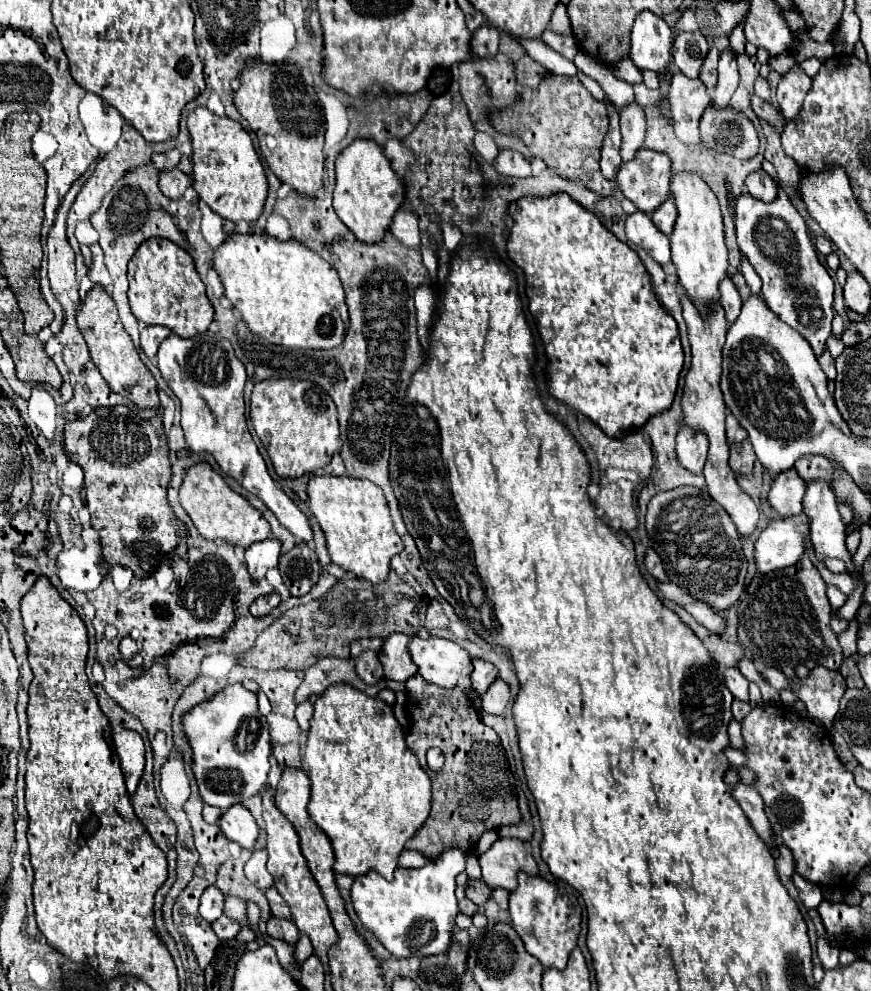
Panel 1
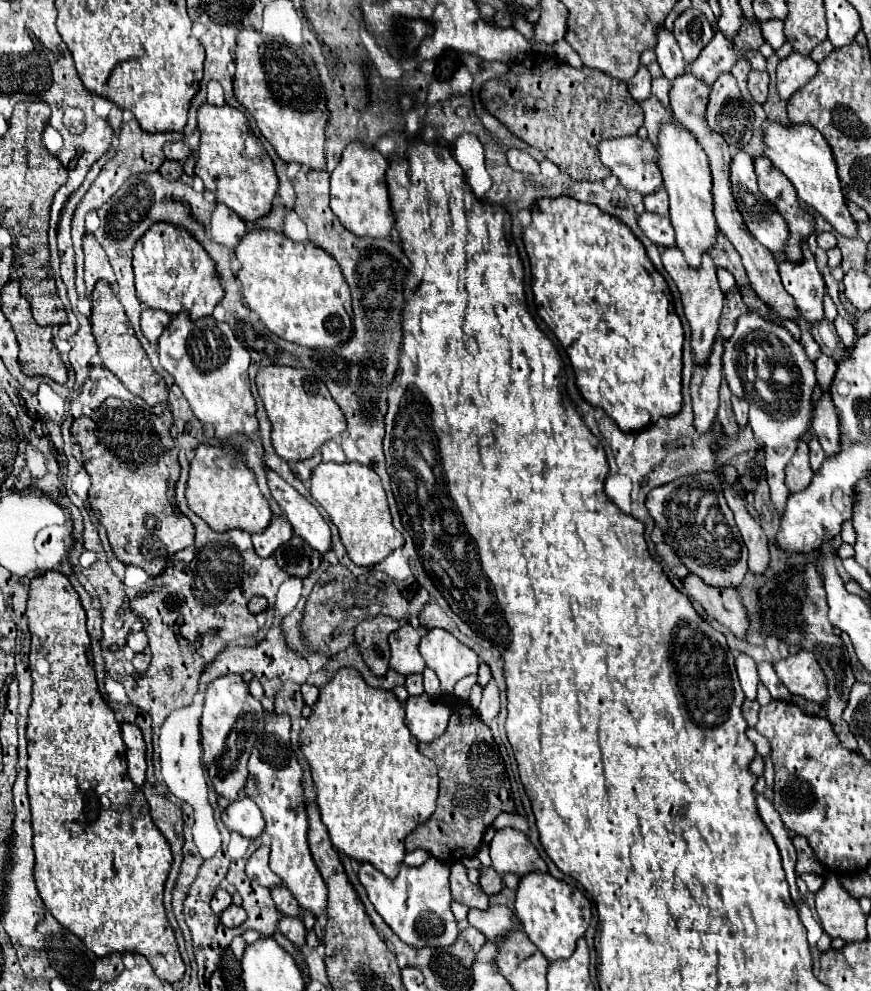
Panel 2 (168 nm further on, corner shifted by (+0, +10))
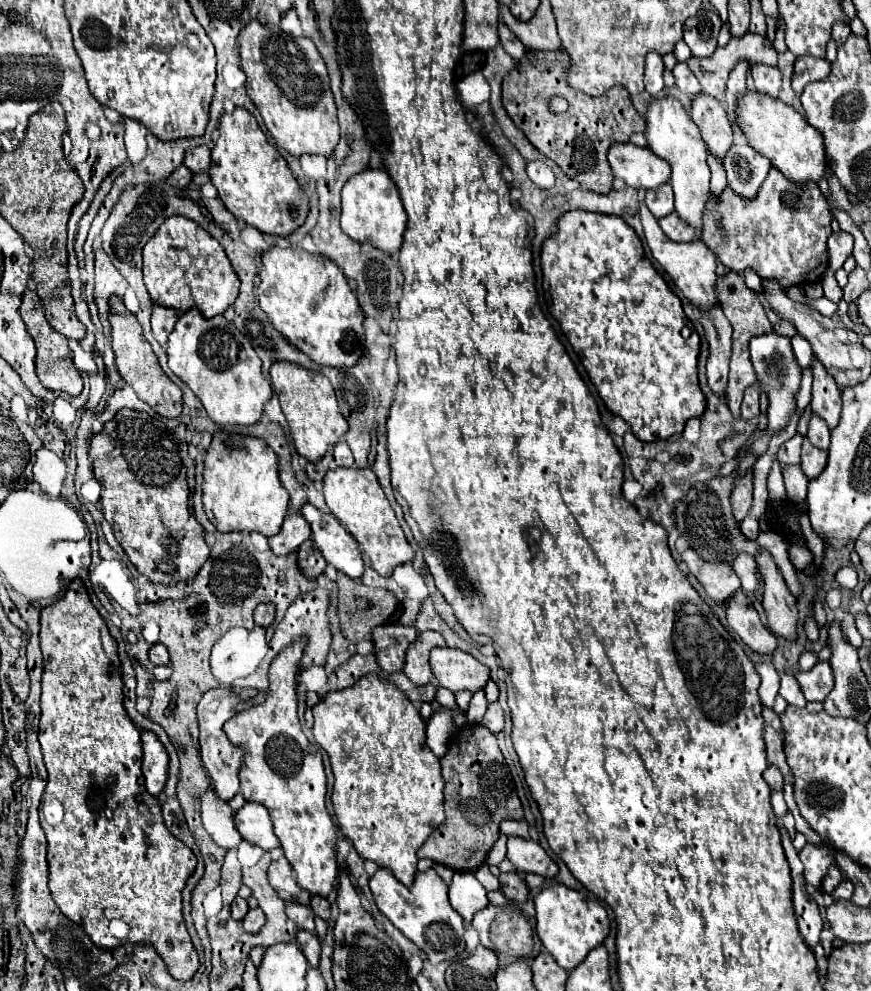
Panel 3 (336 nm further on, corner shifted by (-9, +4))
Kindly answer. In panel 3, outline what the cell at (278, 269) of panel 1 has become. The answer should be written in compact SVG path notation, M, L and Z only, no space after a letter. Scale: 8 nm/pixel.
M279 248L261 254L263 270L259 270L257 298L261 310L269 316L271 324L301 352L305 352L313 362L323 366L353 366L363 354L363 312L357 304L355 294L347 286L345 274L337 268L335 262L325 256L311 254L303 248Z

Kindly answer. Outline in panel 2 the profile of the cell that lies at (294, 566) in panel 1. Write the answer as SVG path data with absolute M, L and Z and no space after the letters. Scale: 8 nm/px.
M296 534L290 538L290 542L286 542L286 546L280 546L274 552L274 558L284 572L298 578L306 578L320 566L322 560L322 556Z

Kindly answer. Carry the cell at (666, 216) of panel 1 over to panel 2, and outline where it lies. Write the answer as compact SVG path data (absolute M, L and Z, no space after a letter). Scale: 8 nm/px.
M660 188L660 190L652 192L650 196L644 196L644 206L646 206L648 212L666 216L666 214L668 214L668 198L666 198L666 190Z

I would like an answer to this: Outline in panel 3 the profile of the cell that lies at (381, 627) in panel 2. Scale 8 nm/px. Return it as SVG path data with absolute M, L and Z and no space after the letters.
M383 624L383 626L373 628L371 636L373 636L375 658L377 658L379 668L385 674L393 674L403 668L405 650L415 640L417 630L415 630L415 626Z

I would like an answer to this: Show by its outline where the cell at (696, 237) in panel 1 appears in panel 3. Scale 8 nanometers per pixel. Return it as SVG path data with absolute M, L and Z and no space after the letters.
M657 96L649 104L647 112L647 130L645 136L649 140L649 148L671 166L671 186L675 192L675 212L679 218L695 228L697 236L703 230L703 214L709 202L709 178L711 170L707 166L707 146L699 134L699 126L691 120L687 110L673 96Z

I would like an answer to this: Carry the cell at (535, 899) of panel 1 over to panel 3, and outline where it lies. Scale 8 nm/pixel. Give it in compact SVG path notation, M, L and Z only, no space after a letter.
M559 882L547 884L535 896L535 910L537 910L535 914L537 936L543 942L545 950L565 970L573 970L577 964L581 964L587 958L589 950L599 946L609 934L607 910L599 902L587 898L583 892L567 888Z

